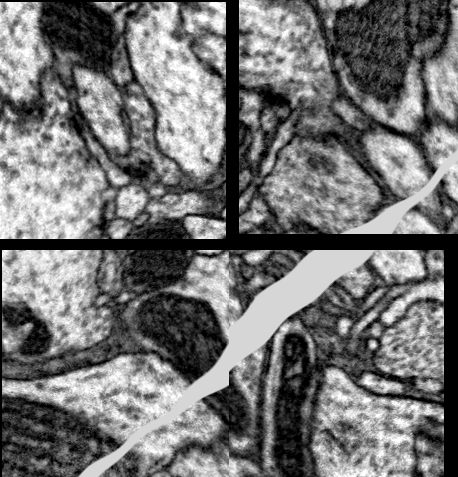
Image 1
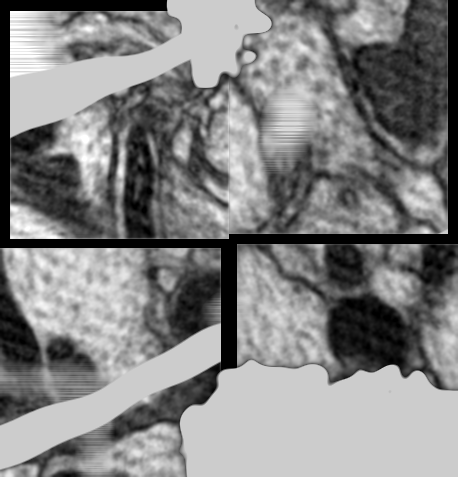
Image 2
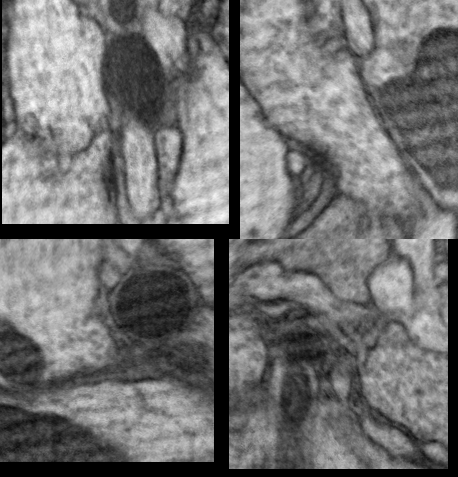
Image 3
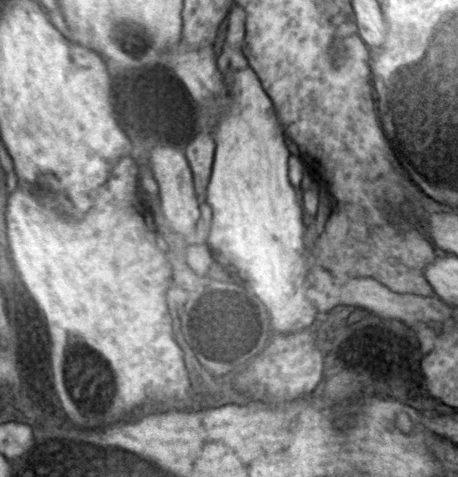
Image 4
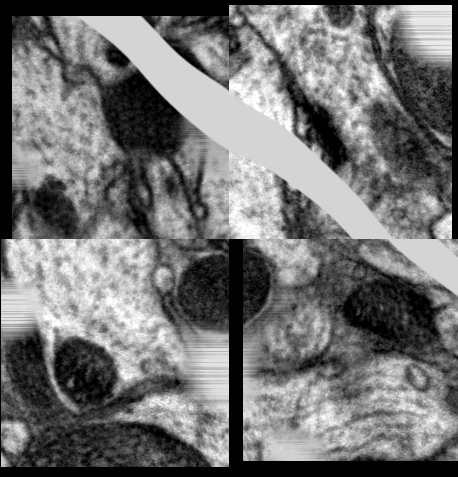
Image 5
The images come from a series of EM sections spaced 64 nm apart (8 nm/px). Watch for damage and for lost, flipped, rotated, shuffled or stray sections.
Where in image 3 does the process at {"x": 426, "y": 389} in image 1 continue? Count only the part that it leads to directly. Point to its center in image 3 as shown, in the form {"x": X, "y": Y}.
{"x": 438, "y": 455}

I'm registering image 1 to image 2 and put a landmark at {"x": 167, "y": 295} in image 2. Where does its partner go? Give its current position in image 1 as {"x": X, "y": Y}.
{"x": 119, "y": 256}

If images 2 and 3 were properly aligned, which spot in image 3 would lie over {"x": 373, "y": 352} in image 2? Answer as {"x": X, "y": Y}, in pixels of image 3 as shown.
{"x": 132, "y": 96}

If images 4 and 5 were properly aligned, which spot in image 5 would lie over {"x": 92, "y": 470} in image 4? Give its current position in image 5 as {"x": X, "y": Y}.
{"x": 94, "y": 451}

